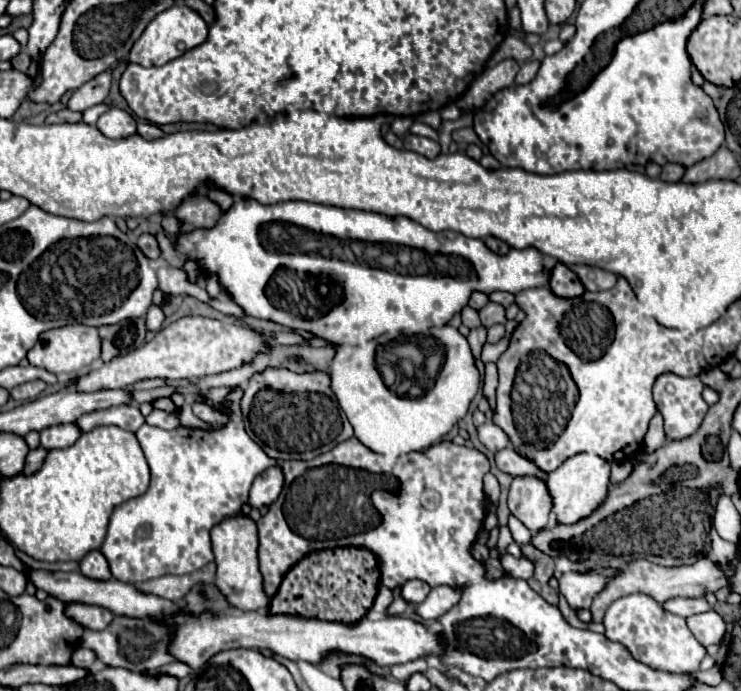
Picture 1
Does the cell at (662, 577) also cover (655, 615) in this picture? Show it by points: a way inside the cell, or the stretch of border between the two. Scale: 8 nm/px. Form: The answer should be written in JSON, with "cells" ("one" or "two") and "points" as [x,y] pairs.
{"cells":"two","points":[[602,623],[609,606],[615,600],[623,598],[623,596],[629,596],[629,594],[646,594],[662,605]]}

